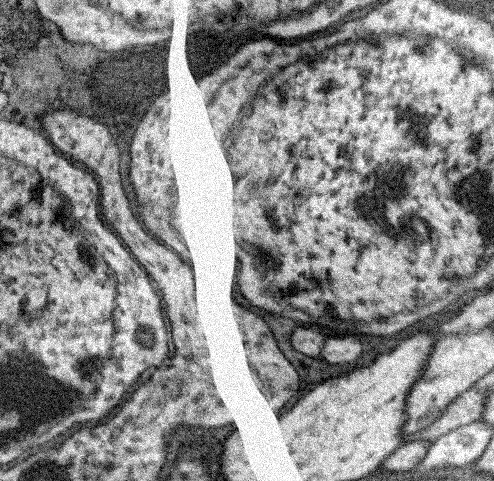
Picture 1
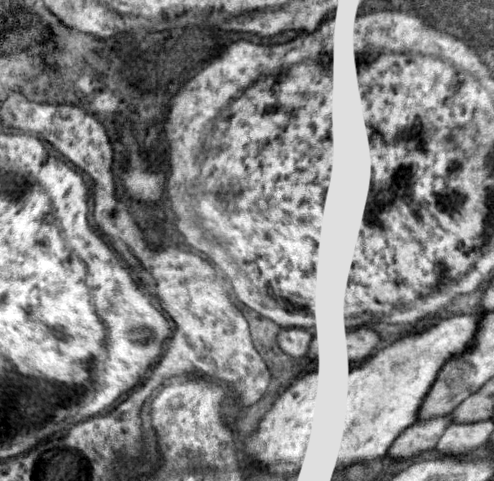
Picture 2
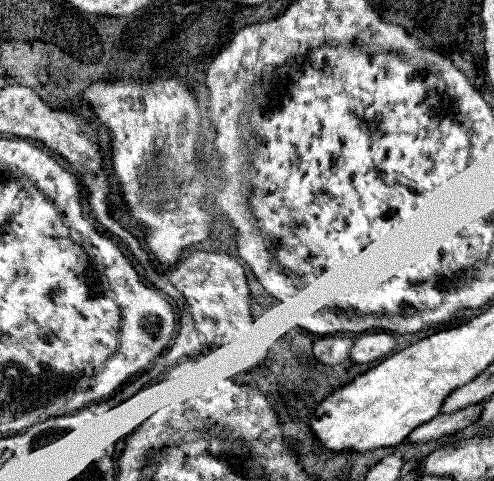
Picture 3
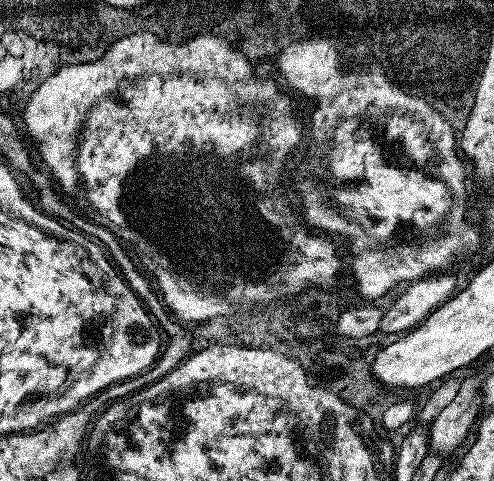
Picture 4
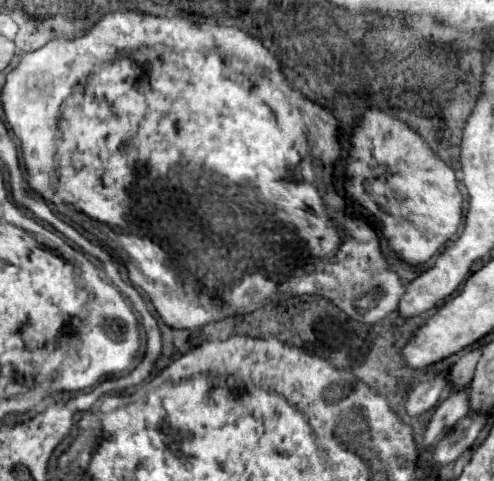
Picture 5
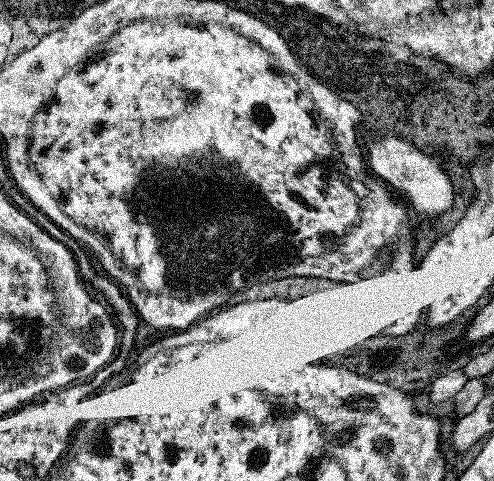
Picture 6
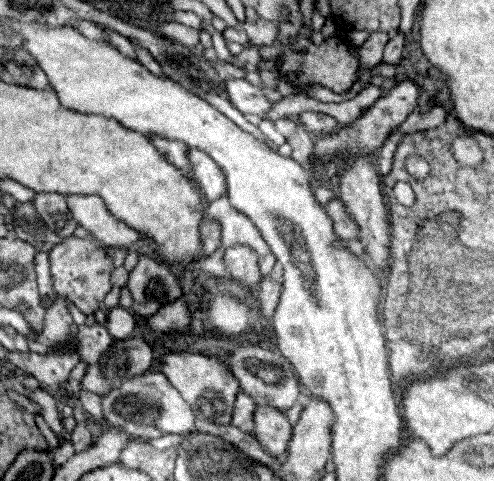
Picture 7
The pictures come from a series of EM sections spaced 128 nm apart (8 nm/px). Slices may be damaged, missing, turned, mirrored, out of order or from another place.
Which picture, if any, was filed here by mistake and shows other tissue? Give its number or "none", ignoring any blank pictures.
7

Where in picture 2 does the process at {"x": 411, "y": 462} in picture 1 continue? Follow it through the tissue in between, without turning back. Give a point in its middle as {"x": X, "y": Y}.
{"x": 418, "y": 438}

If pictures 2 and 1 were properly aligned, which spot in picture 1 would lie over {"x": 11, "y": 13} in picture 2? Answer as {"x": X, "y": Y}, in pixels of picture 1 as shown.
{"x": 15, "y": 16}

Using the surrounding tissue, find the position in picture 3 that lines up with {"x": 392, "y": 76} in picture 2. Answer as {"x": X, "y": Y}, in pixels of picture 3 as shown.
{"x": 366, "y": 51}

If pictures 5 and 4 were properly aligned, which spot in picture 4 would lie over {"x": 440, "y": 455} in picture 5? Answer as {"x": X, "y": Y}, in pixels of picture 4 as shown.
{"x": 425, "y": 455}

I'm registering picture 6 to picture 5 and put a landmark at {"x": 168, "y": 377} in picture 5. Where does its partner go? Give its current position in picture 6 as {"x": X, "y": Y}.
{"x": 158, "y": 359}

